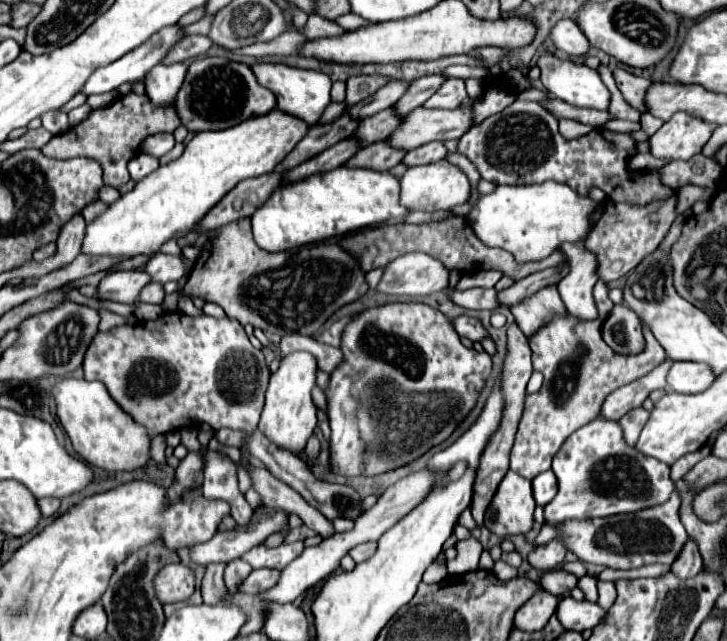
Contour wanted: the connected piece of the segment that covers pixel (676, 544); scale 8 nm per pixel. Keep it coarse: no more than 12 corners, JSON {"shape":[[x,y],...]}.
{"shape":[[681,495],[615,517],[545,523],[533,545],[567,535],[581,561],[671,565],[689,535]]}

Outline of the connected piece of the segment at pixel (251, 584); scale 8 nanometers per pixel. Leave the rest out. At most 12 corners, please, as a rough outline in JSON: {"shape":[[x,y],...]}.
{"shape":[[255,569],[241,583],[239,593],[255,593],[275,585],[277,569]]}

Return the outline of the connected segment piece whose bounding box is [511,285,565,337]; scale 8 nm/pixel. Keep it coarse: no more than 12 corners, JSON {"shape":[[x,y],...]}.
{"shape":[[555,285],[511,305],[527,337],[565,311]]}

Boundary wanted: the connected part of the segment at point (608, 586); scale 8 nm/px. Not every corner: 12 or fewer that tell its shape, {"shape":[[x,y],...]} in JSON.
{"shape":[[599,581],[597,603],[611,609],[617,593],[615,583]]}

